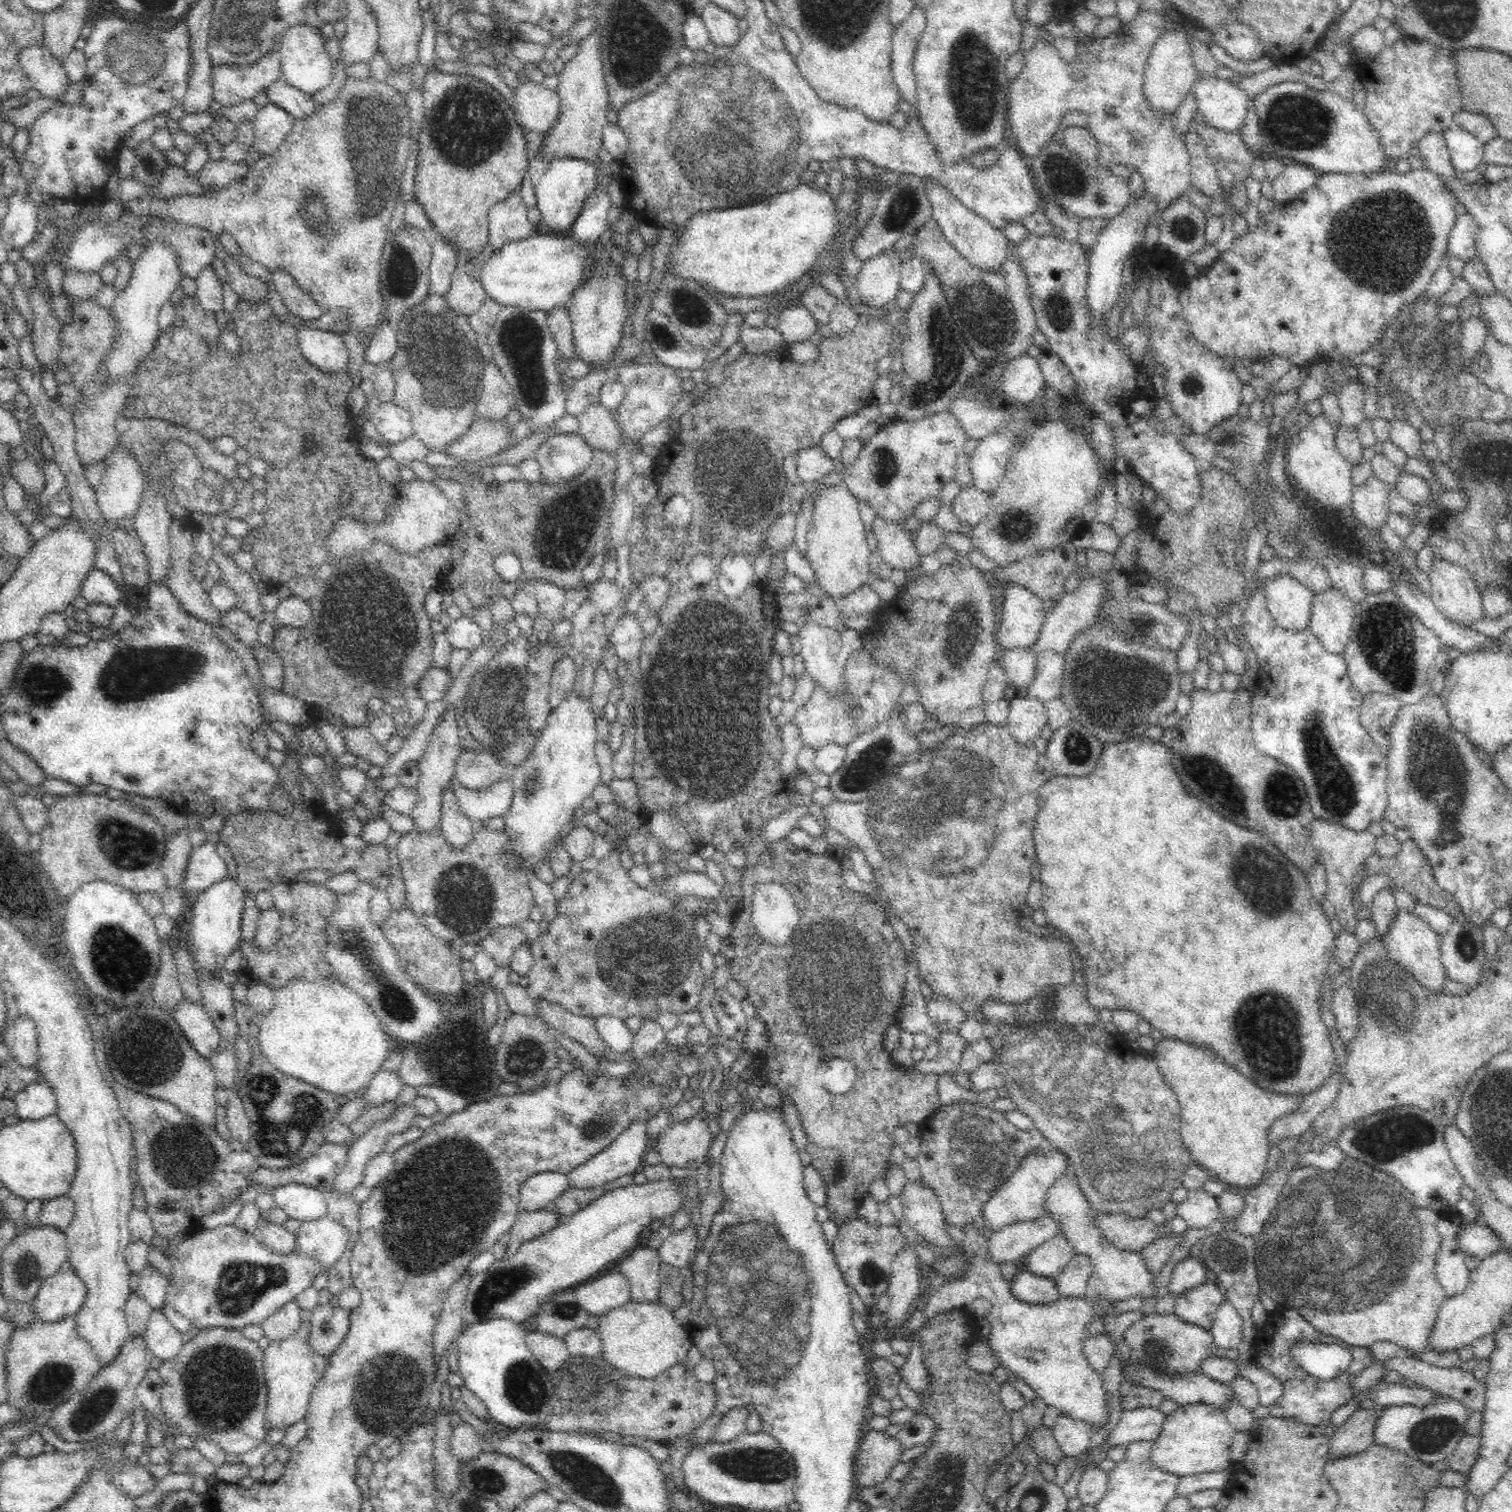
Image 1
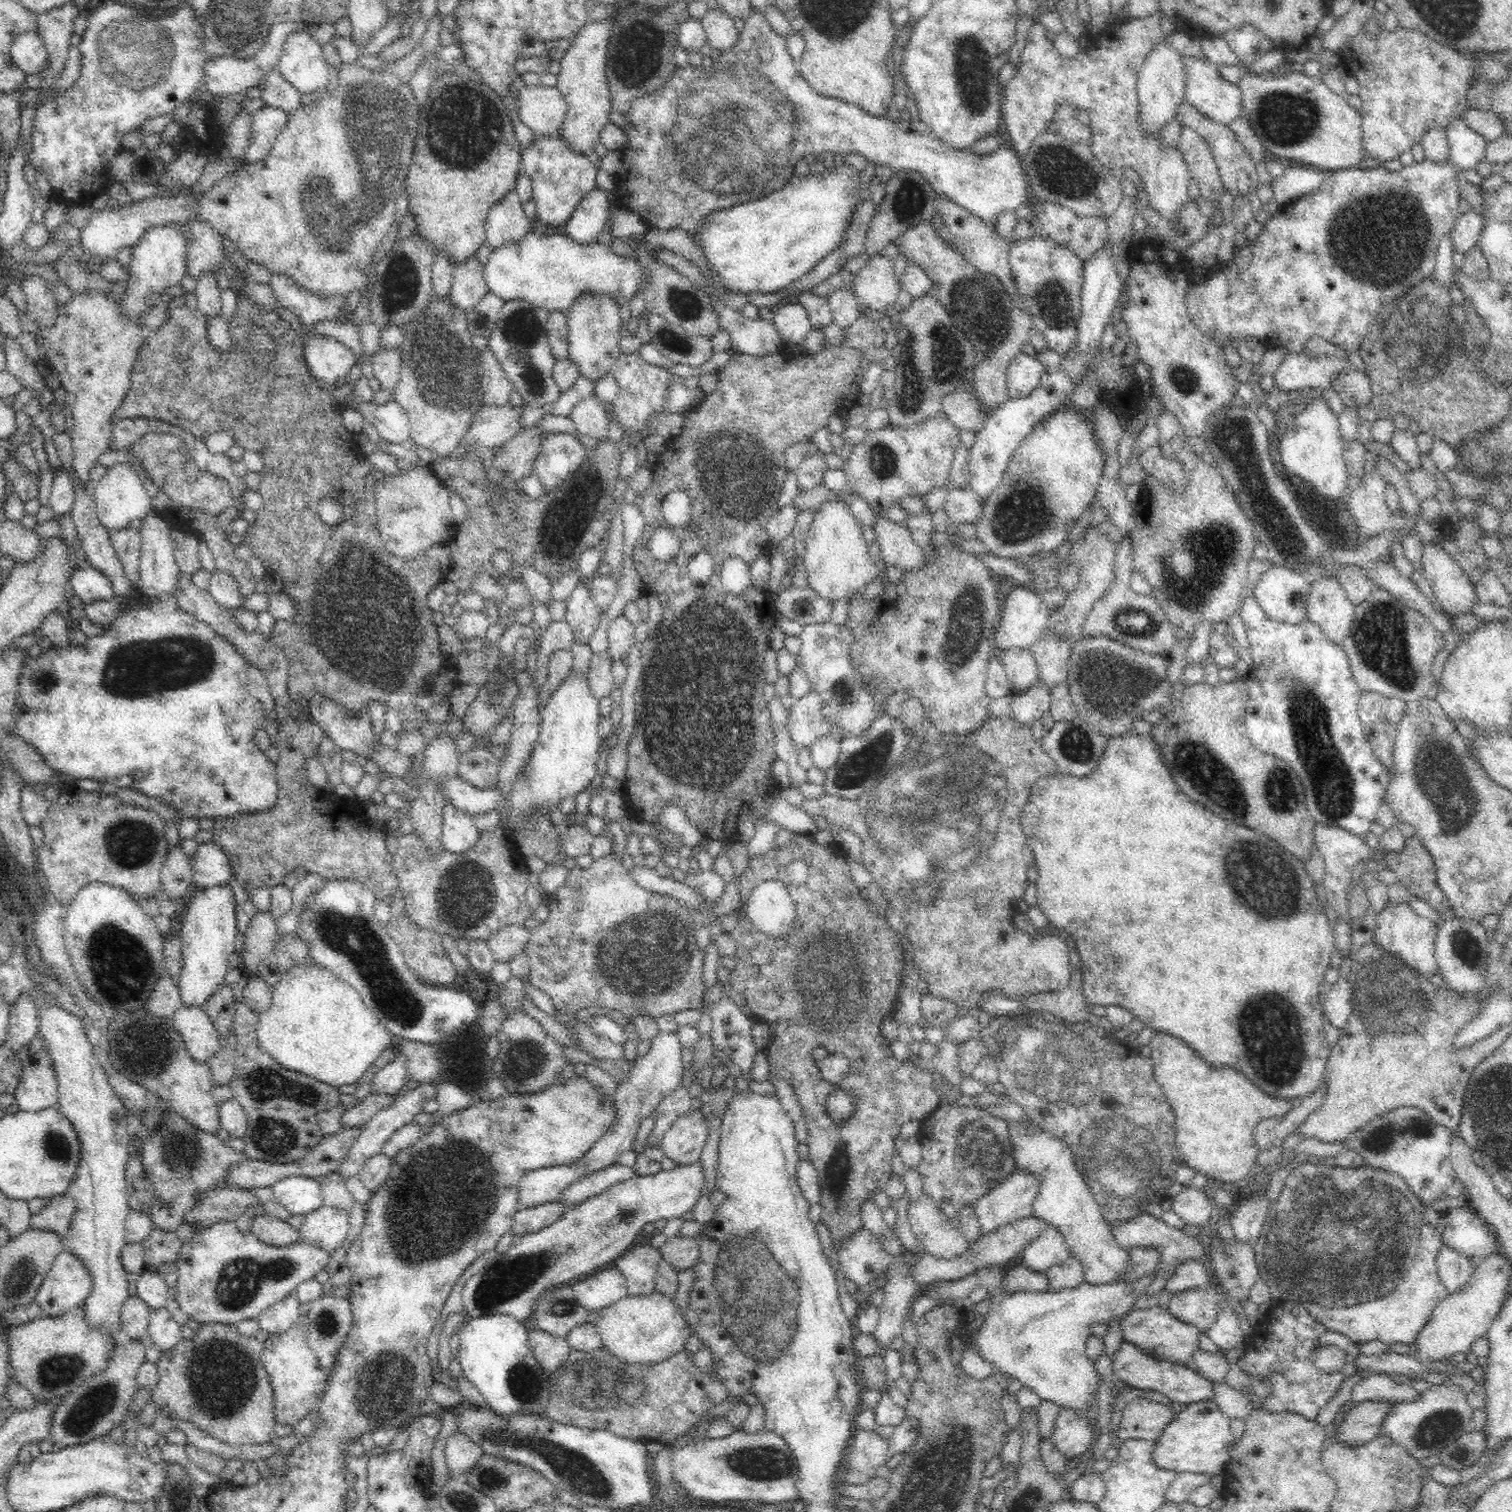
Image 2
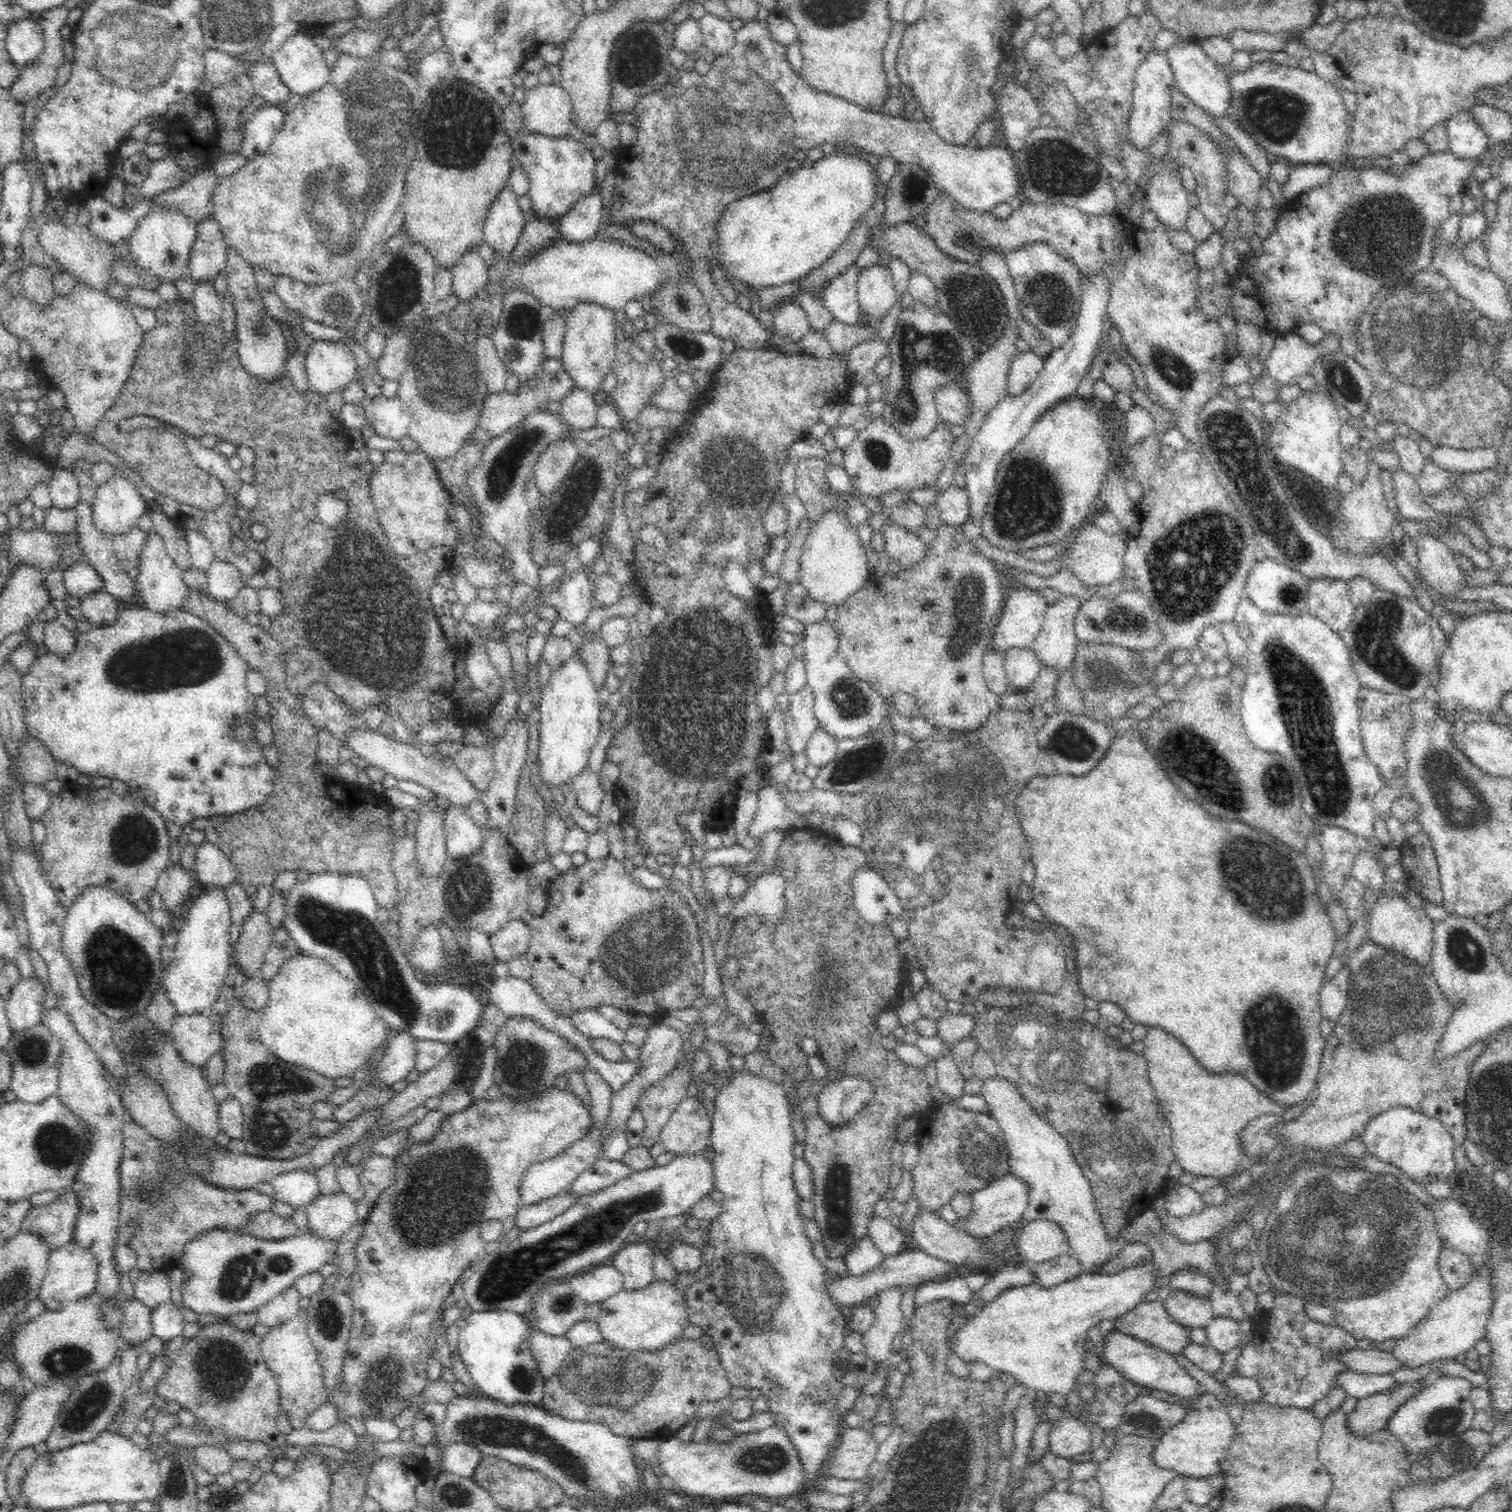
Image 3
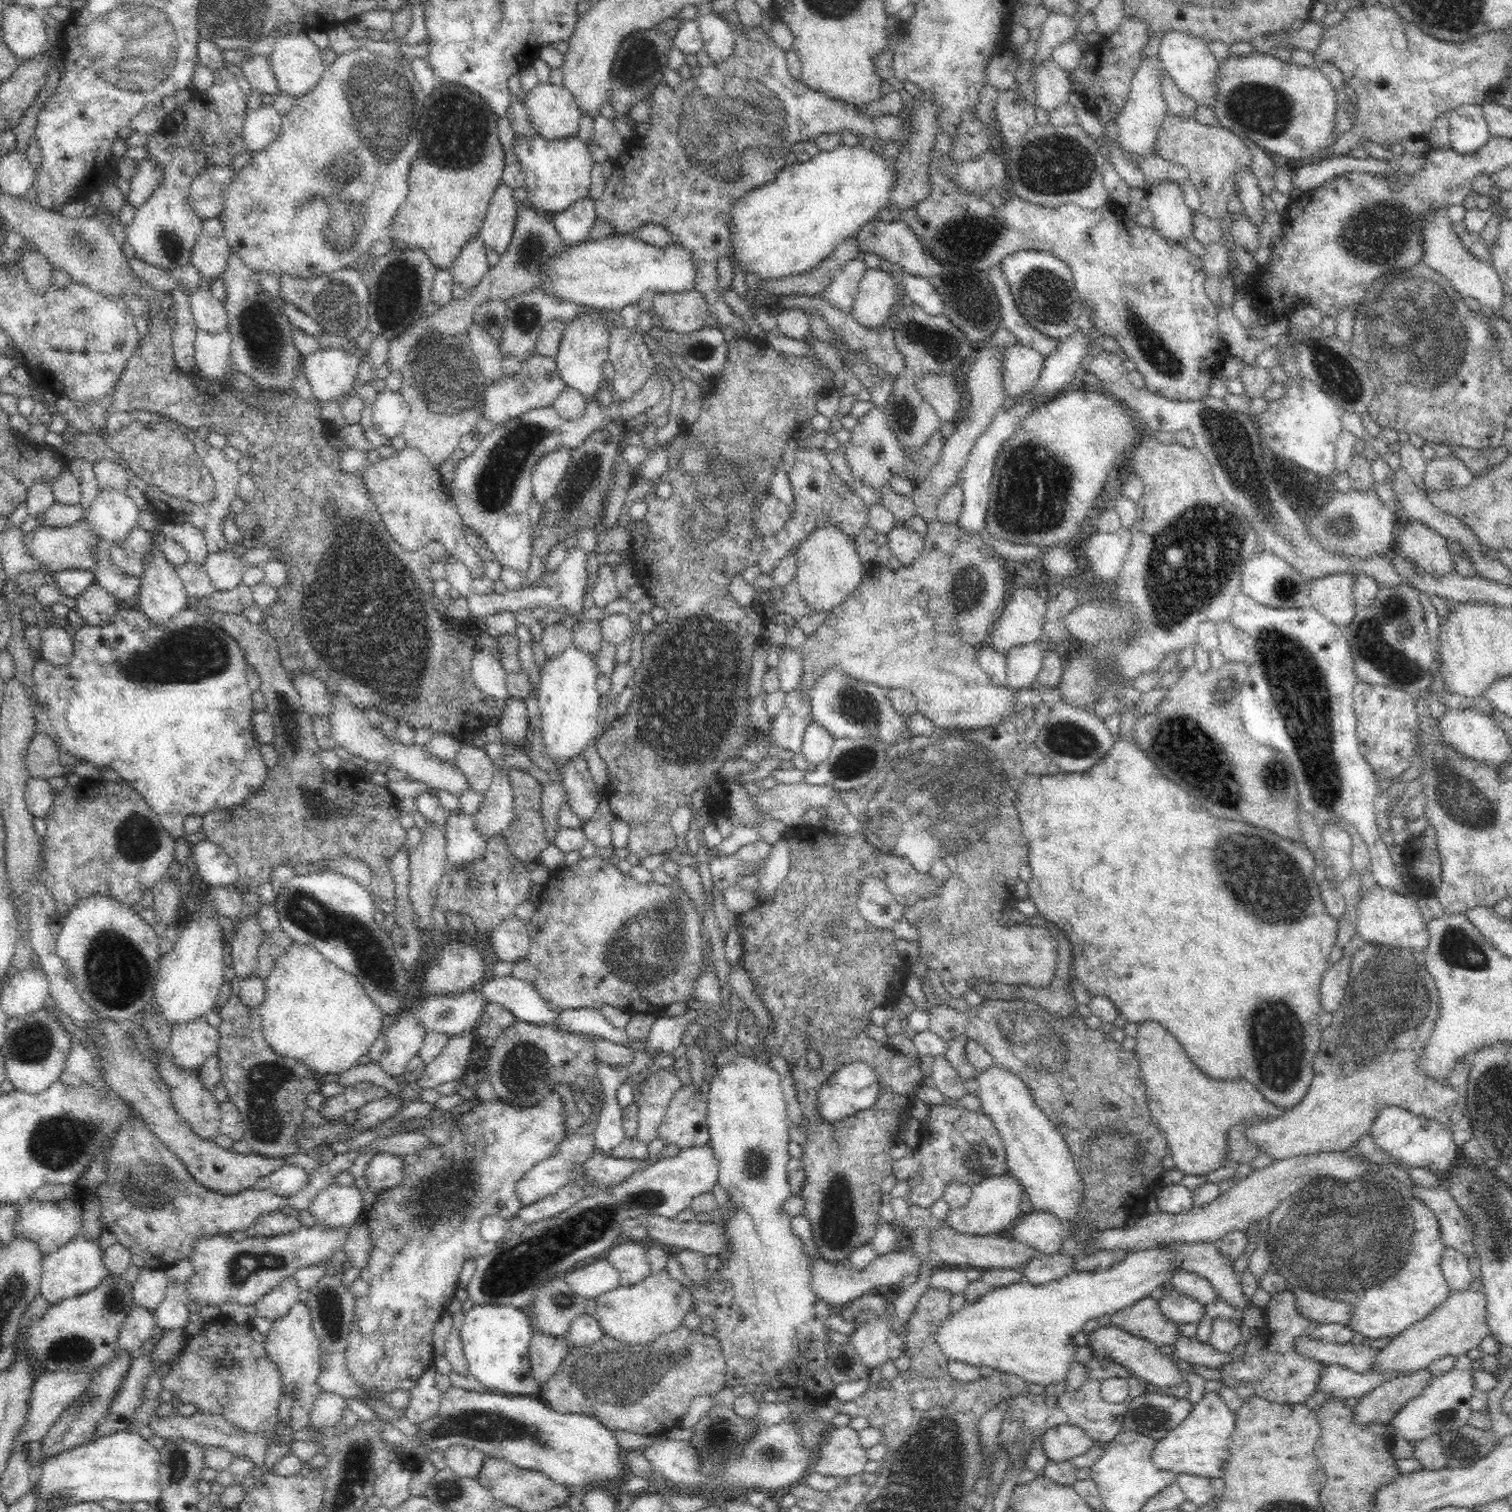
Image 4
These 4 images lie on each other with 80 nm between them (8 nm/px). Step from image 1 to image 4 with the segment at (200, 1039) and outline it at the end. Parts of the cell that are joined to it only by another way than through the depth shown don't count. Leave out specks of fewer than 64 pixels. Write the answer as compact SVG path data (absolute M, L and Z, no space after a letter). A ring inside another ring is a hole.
M200 1016L172 1025L168 1050L178 1067L199 1070L204 1061L216 1055L219 1042L219 1031Z

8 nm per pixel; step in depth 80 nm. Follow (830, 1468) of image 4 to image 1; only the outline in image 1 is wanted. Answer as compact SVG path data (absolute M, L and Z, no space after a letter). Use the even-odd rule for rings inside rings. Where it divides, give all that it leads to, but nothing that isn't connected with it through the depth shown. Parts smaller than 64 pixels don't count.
M868 1431L861 1440L855 1462L856 1483L858 1486L874 1486L875 1484L880 1484L890 1479L890 1472L892 1472L898 1463L902 1462L900 1456L904 1450L902 1444L898 1442L898 1439L888 1436L885 1432Z

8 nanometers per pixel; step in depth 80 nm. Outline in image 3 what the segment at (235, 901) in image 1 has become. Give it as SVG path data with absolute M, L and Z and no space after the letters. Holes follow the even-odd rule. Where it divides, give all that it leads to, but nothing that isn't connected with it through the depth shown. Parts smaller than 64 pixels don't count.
M211 887L191 903L186 922L176 934L175 955L167 968L164 967L162 982L179 1014L207 1012L218 992L226 989L225 977L234 948L230 941L232 923L230 905L222 887Z

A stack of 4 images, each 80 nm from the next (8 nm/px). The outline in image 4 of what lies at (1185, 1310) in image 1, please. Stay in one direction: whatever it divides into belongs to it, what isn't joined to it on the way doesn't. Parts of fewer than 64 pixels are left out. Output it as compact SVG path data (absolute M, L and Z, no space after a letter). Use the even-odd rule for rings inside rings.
M1172 1288L1160 1299L1159 1305L1166 1318L1176 1325L1199 1324L1206 1316L1205 1305L1193 1297Z

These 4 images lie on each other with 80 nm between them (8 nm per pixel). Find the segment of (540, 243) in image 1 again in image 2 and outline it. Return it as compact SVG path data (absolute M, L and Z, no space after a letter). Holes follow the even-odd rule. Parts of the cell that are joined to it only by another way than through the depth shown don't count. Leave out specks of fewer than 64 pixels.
M548 231L538 236L530 233L520 242L494 249L484 265L483 275L488 292L504 303L520 300L549 313L567 311L586 290L611 294L621 305L639 292L642 282L648 279L642 263L624 248L610 248L596 241L583 245L561 231Z

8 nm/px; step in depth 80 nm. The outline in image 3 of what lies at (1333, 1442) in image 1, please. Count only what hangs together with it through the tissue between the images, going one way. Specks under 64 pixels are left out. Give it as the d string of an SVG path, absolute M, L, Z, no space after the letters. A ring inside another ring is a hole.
M1417 1383L1416 1386L1400 1384L1391 1391L1376 1393L1357 1400L1355 1409L1346 1418L1348 1431L1356 1437L1367 1437L1384 1429L1392 1414L1398 1410L1398 1406L1419 1391Z

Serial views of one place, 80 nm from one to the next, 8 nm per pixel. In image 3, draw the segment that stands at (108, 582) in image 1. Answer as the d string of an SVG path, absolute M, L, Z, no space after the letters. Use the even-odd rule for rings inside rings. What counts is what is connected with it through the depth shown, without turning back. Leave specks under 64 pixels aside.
M85 561L65 571L63 578L70 597L84 600L84 598L90 598L92 594L106 592L98 572L92 569Z

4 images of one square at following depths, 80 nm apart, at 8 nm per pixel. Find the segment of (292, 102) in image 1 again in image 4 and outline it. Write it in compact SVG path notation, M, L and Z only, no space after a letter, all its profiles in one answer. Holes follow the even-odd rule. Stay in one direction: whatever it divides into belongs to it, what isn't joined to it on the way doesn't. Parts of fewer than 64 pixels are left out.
M252 57L241 66L241 69L246 74L251 88L260 95L270 95L274 99L280 94L282 95L282 91L278 88L276 74L274 74L268 58Z

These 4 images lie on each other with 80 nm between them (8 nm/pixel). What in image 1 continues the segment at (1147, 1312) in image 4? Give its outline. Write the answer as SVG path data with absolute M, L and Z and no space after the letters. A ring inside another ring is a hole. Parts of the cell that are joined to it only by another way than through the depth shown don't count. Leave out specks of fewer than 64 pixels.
M1153 1313L1151 1316L1143 1317L1126 1330L1123 1339L1130 1347L1131 1356L1136 1362L1156 1373L1172 1377L1186 1373L1202 1373L1201 1364L1207 1358L1216 1357L1216 1353L1212 1353L1216 1346L1211 1333L1198 1326L1184 1323L1174 1314L1160 1316Z

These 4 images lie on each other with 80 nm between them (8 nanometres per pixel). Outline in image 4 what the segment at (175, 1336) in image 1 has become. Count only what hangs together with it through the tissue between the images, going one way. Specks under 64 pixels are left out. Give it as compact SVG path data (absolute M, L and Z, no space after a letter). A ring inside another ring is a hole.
M169 1283L164 1300L153 1311L156 1328L164 1334L184 1330L193 1312L186 1307L186 1302L186 1284L179 1286Z

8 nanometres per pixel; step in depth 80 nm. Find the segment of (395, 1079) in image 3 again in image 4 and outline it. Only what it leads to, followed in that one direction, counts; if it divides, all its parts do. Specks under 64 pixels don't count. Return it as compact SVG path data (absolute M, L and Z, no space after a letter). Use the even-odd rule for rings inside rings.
M404 1011L384 1032L386 1049L379 1066L390 1078L403 1081L404 1074L422 1047L426 1034L414 1019L414 1011Z

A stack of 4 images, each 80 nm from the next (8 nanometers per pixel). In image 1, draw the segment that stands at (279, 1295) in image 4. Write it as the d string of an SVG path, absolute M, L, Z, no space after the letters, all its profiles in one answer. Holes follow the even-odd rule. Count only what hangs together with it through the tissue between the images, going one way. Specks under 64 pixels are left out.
M296 1301L285 1304L278 1312L272 1313L262 1324L264 1337L270 1343L277 1343L288 1338L292 1338L294 1332L298 1332L302 1324L300 1316L300 1307Z

